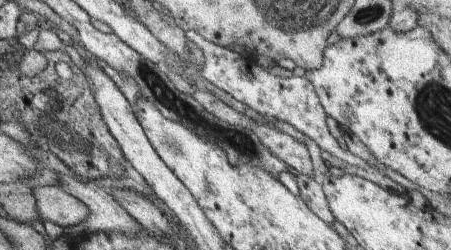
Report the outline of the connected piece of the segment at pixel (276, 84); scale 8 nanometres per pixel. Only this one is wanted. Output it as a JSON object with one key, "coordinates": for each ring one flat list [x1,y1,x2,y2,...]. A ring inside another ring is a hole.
{"coordinates":[[185,32,187,39,195,43,198,49,204,53,204,63,198,66,198,70,204,78,226,93,230,93,234,99,241,101,244,105,251,107,254,111,268,117,269,119,292,124,296,129,305,133,306,137,314,139,319,147,328,151,332,156,344,160,346,163,365,169,371,168,365,160,354,155,348,149,343,150,338,140,333,138,326,124,327,113,322,107,320,98,314,89,313,83,306,76,280,77,261,70,248,58,242,57,237,52,216,45,204,39,198,32]]}

